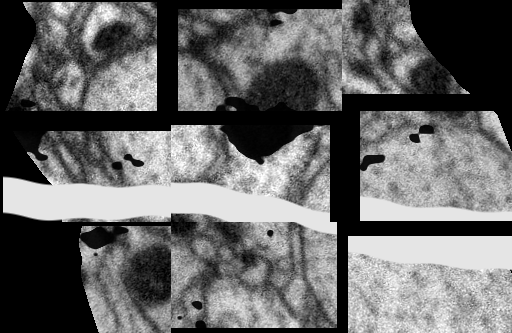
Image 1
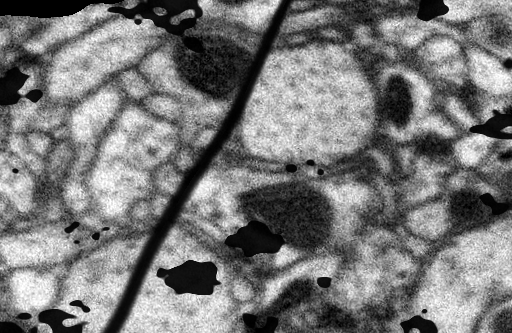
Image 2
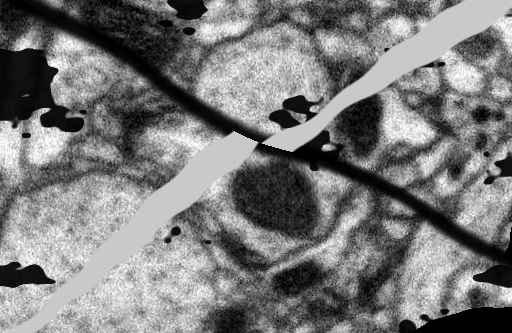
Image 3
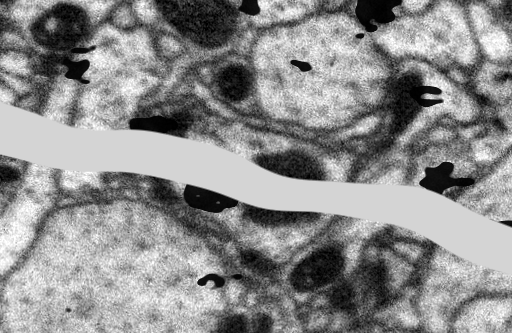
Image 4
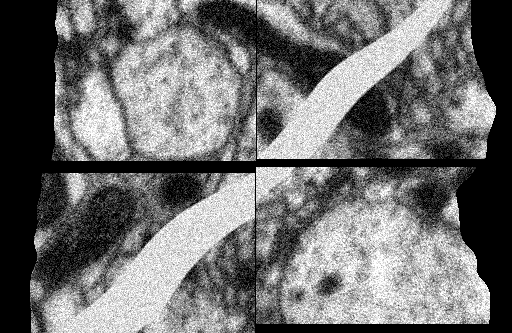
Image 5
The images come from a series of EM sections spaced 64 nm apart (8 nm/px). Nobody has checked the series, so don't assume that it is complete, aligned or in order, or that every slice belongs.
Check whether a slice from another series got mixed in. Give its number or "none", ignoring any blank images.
none

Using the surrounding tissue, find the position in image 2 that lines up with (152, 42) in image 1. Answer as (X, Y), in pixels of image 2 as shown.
(382, 128)

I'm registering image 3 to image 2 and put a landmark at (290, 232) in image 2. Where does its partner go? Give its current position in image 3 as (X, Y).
(285, 228)

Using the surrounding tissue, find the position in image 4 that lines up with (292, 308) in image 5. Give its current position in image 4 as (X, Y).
(114, 211)

